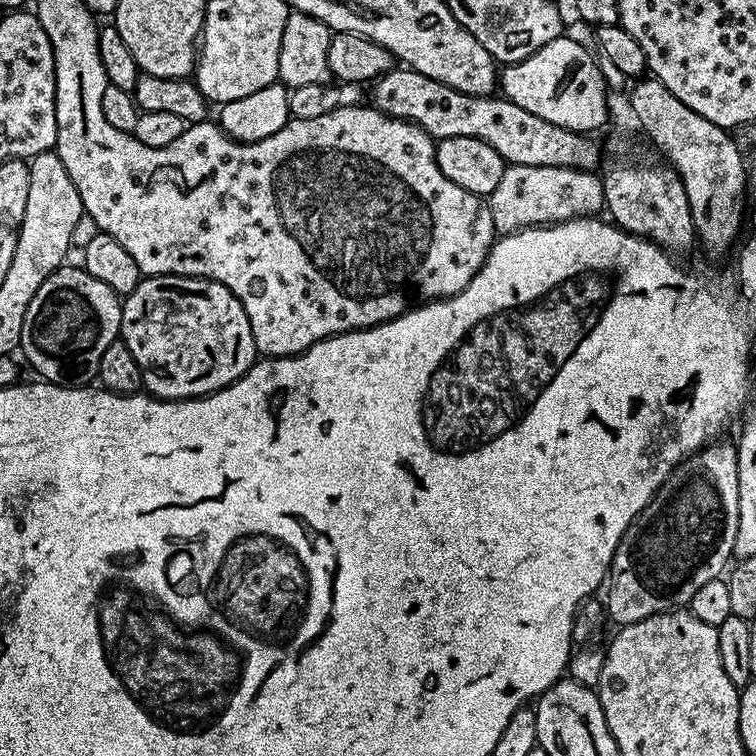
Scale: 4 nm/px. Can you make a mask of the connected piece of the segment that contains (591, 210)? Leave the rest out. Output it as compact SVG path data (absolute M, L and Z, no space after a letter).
M509 164L498 186L494 186L486 199L494 226L500 234L561 224L579 216L595 217L605 211L604 181L595 171L586 168Z

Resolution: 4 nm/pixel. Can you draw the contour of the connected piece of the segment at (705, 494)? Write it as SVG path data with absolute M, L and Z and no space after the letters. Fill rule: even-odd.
M720 443L701 448L678 465L618 542L606 581L606 611L613 625L637 624L659 612L683 609L701 586L729 567L738 525L738 462L736 444Z

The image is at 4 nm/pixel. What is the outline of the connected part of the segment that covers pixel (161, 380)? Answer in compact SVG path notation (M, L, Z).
M144 276L138 287L123 297L119 339L124 340L140 367L143 391L160 400L209 396L242 378L258 359L250 318L246 318L242 302L226 286L200 276Z

